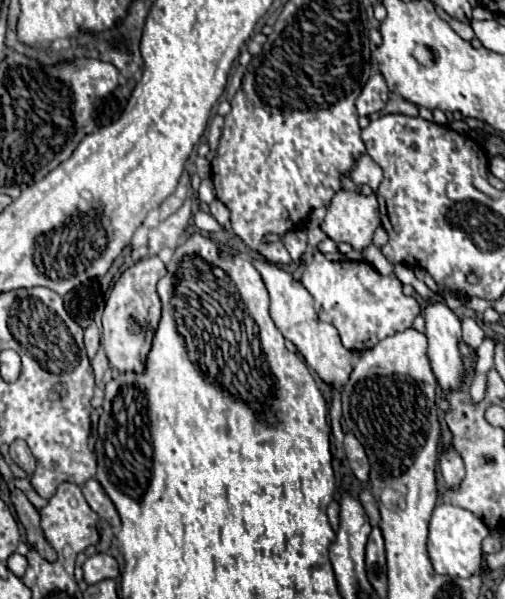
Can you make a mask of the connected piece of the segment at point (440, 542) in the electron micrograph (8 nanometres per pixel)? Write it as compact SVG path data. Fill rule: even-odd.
M439 504L433 510L429 522L429 558L437 574L451 576L451 578L469 578L481 568L481 540L489 534L487 526L481 518L473 516L473 512L453 506L453 504Z

